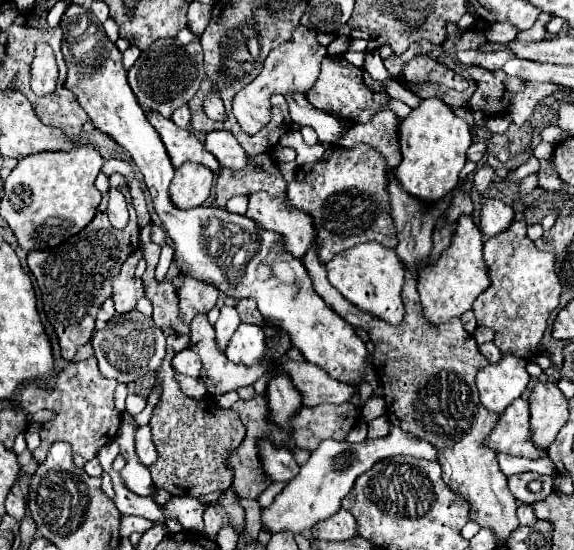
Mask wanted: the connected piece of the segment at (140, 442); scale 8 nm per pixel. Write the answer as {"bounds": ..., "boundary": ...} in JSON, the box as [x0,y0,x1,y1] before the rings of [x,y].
{"bounds":[135,424,157,466],"boundary":[[[145,424],[139,428],[137,438],[135,438],[135,454],[139,456],[143,466],[151,466],[157,462],[157,448],[153,444],[153,434],[151,434],[151,426]]]}

